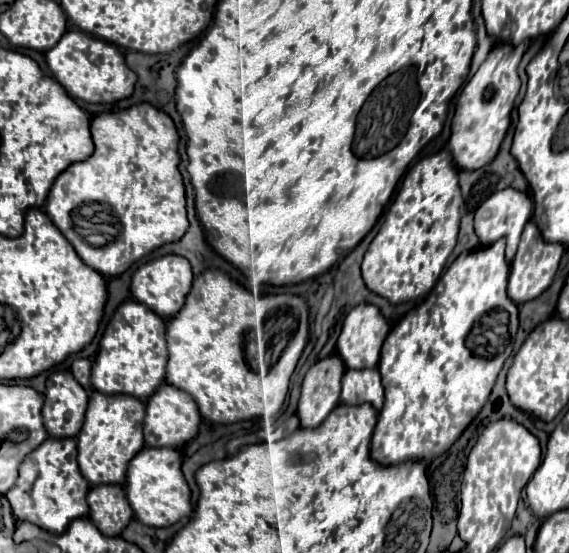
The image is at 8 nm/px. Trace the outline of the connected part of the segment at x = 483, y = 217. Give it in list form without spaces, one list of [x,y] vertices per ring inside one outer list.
[[[506,188],[506,190],[496,192],[494,196],[490,196],[488,200],[484,200],[480,204],[480,208],[476,210],[476,216],[474,216],[474,230],[476,230],[482,246],[490,246],[490,244],[494,244],[494,240],[506,238],[506,262],[512,262],[518,242],[520,242],[520,234],[530,218],[532,218],[530,196],[524,192],[518,192],[514,188]]]

